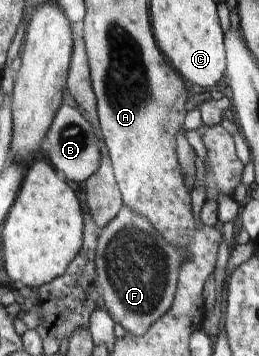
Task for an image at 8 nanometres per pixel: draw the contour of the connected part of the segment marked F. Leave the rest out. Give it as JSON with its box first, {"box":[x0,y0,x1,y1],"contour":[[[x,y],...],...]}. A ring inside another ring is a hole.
{"box":[94,206,191,335],"contour":[[[127,206],[99,233],[94,261],[96,287],[106,302],[104,309],[126,332],[145,335],[171,309],[180,267],[191,252],[162,237],[148,219]]]}

